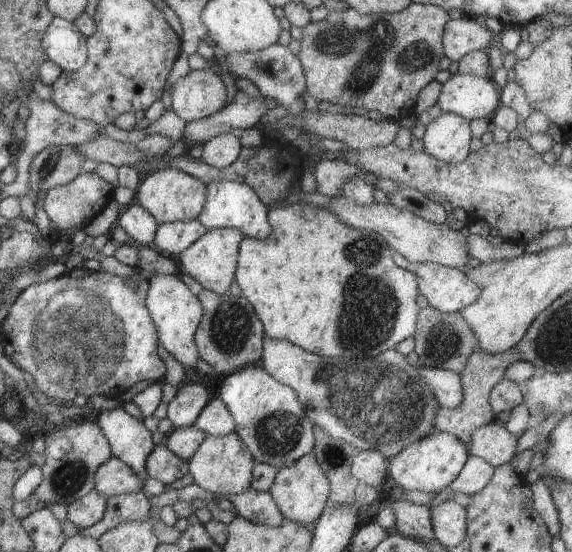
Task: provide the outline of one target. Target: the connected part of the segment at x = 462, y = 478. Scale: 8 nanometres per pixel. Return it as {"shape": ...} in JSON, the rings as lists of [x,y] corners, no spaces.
{"shape":[[[470,455],[464,462],[462,470],[445,487],[451,490],[452,493],[473,495],[482,490],[485,482],[492,474],[493,467],[488,462],[478,456]]]}

